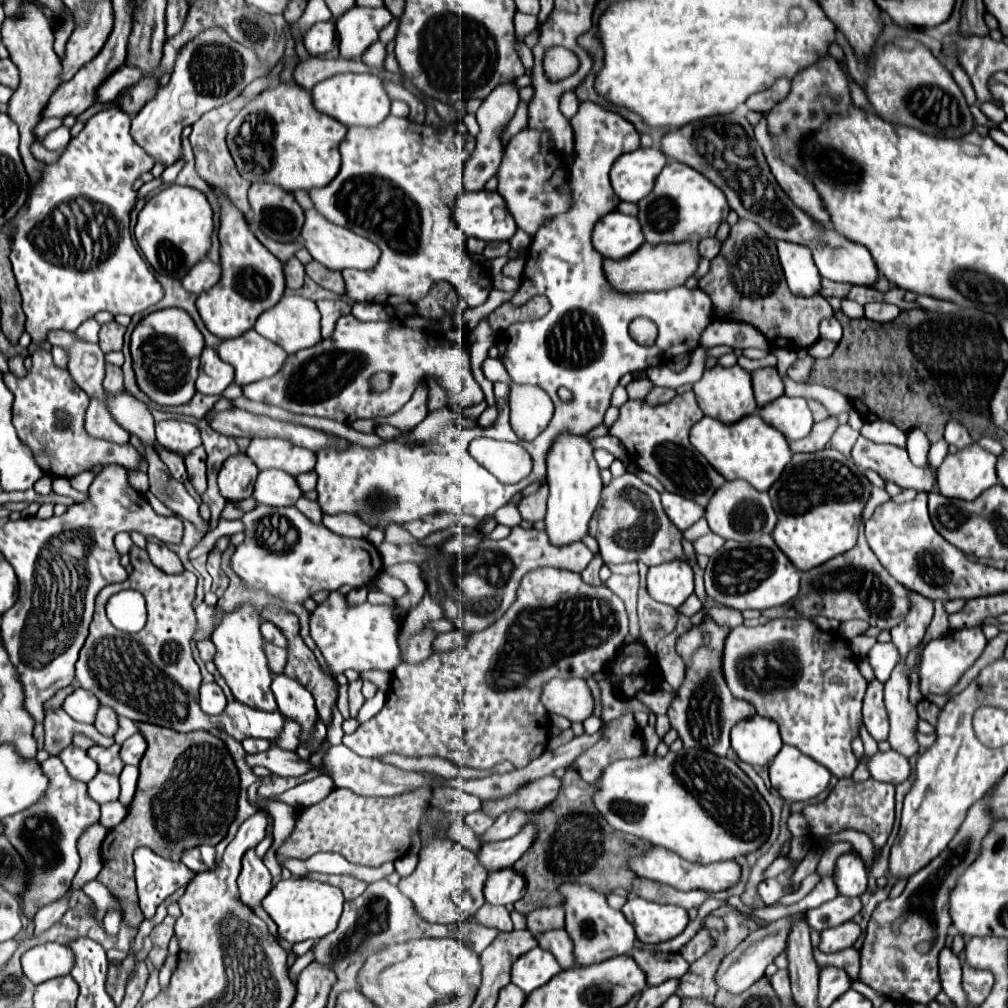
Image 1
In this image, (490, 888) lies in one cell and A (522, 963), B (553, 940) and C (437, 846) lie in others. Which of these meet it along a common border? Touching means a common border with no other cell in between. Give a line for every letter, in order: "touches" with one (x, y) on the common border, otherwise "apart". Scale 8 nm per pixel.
A: apart
B: apart
C: touches (483, 886)

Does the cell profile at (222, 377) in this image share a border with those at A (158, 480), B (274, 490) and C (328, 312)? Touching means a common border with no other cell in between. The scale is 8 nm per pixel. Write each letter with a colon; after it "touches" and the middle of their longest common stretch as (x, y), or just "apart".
A: apart
B: apart
C: apart

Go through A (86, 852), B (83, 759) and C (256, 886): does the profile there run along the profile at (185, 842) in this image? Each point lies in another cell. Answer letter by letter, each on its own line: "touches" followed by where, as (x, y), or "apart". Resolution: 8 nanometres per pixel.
A: touches (99, 853)
B: apart
C: apart

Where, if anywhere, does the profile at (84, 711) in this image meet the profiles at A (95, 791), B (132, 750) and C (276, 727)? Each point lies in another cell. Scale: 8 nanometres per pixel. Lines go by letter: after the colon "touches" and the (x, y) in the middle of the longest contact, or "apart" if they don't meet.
A: apart
B: apart
C: touches (90, 691)

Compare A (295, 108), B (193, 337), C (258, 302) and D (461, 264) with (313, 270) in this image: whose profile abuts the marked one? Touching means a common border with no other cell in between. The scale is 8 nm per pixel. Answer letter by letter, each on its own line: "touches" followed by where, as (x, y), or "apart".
A: apart
B: apart
C: apart
D: touches (343, 283)

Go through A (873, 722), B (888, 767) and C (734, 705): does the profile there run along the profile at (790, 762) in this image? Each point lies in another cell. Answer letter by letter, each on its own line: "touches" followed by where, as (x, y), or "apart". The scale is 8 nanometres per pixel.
A: apart
B: apart
C: apart

